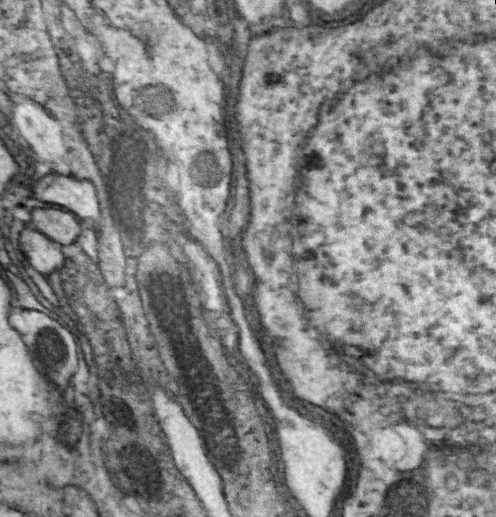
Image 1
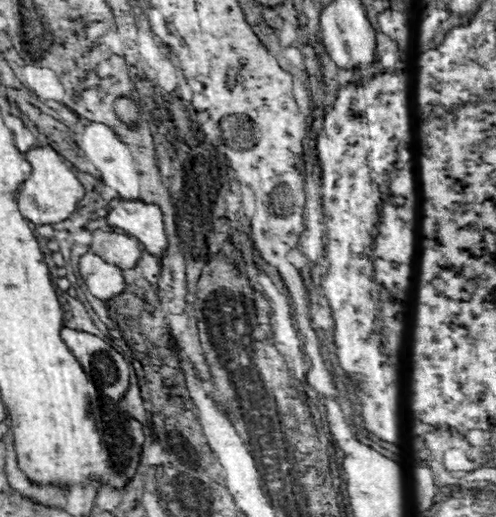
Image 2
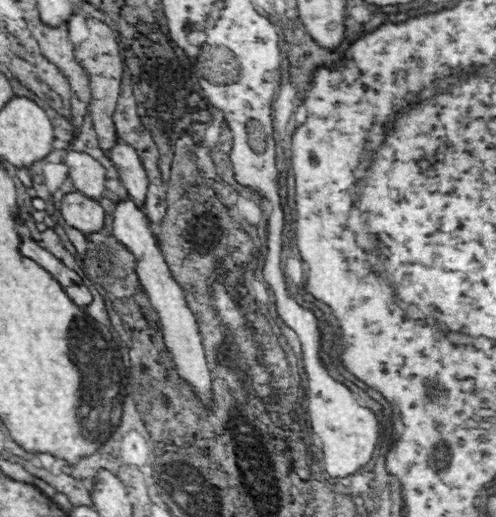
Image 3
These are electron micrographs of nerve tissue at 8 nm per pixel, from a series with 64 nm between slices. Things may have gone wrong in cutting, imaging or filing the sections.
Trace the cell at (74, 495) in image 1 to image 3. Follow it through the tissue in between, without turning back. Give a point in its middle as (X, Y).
(110, 500)

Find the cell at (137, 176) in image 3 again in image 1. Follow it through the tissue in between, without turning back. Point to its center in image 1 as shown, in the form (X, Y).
(81, 196)

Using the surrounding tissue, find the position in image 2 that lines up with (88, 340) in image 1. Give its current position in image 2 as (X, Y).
(141, 366)

